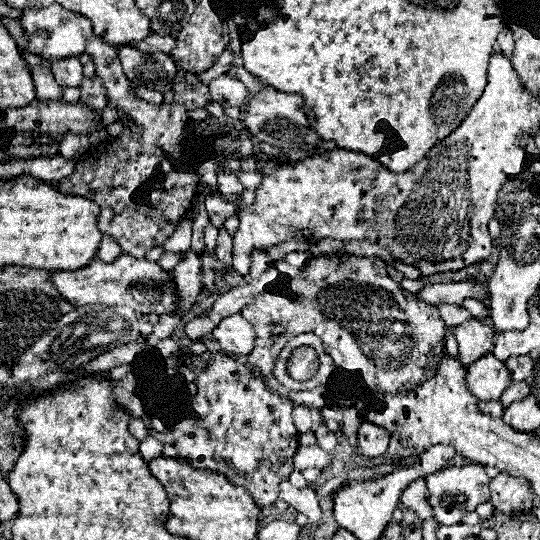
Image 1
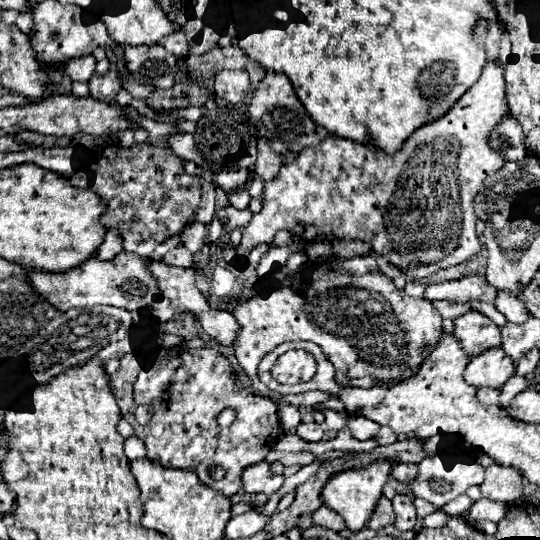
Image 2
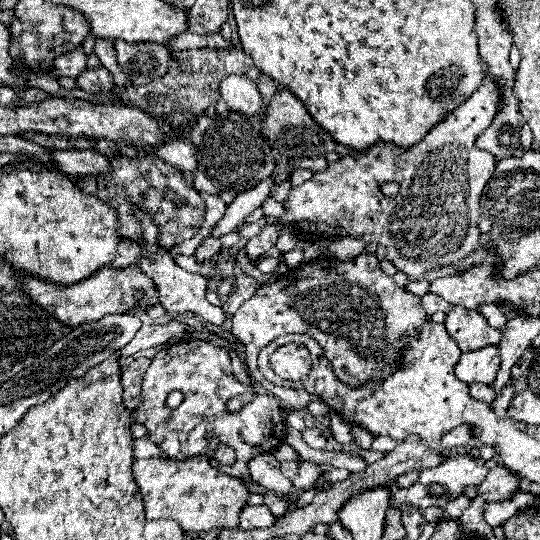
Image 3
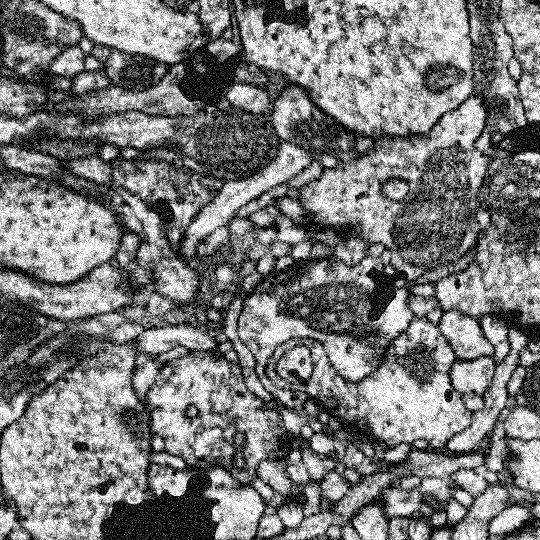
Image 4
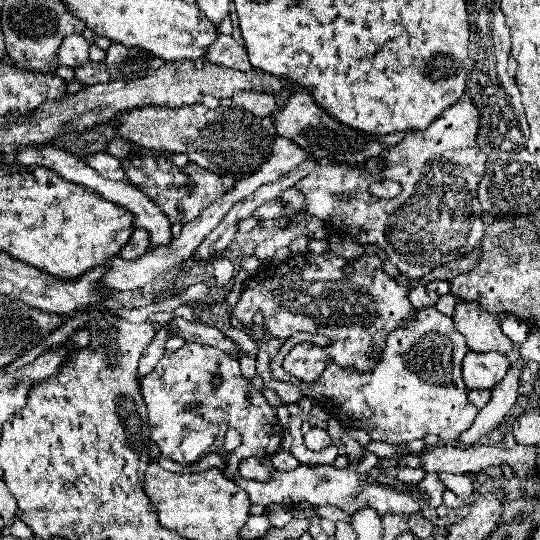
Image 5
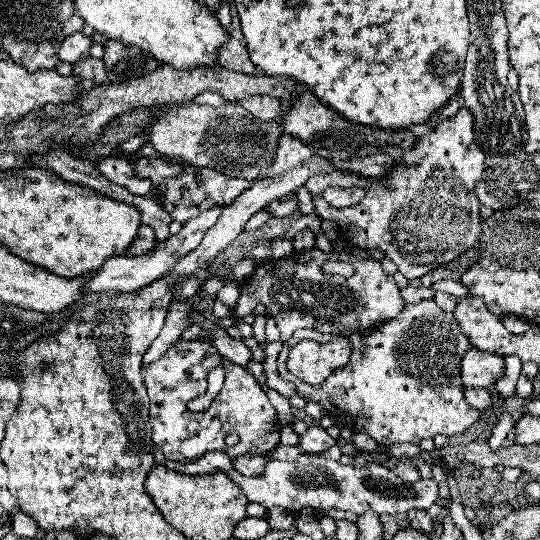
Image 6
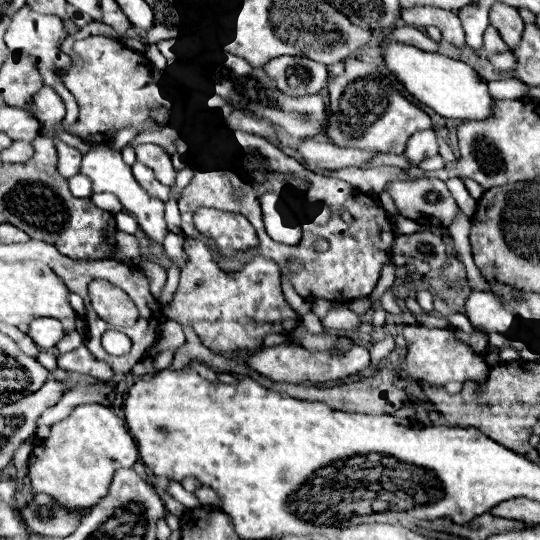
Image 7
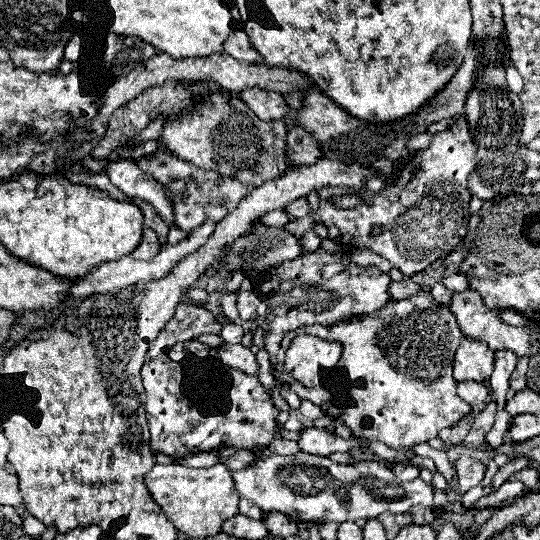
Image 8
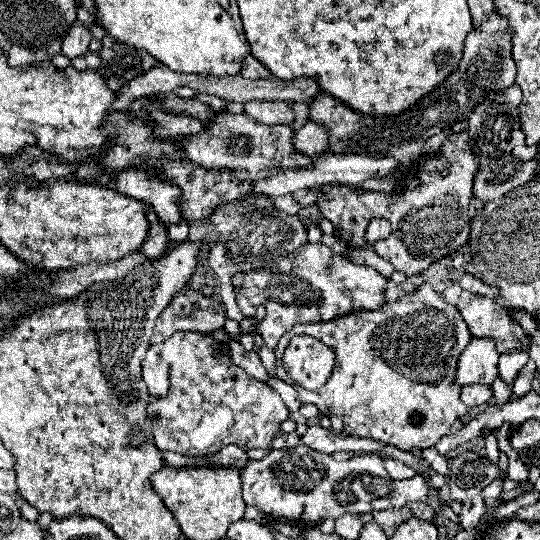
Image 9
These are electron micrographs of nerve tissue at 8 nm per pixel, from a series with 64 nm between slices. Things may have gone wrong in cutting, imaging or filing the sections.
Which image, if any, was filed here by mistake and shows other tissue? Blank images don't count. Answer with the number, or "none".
7

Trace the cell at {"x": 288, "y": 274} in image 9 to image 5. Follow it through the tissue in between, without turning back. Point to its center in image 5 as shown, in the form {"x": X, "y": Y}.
{"x": 302, "y": 296}

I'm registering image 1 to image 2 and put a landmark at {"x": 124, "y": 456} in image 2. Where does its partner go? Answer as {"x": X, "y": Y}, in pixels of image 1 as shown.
{"x": 140, "y": 459}

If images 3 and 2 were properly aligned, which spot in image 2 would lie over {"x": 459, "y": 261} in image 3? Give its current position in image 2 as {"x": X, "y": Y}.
{"x": 460, "y": 263}

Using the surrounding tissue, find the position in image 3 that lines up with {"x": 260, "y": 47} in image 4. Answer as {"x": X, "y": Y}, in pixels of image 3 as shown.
{"x": 259, "y": 46}

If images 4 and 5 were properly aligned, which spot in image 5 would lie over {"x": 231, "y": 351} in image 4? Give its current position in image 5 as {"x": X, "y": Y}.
{"x": 227, "y": 346}

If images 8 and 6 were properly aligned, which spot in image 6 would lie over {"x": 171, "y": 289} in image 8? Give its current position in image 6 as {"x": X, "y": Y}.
{"x": 170, "y": 281}

